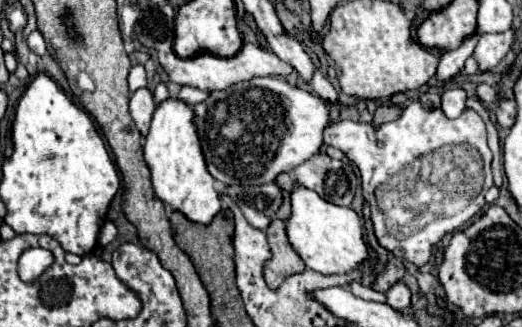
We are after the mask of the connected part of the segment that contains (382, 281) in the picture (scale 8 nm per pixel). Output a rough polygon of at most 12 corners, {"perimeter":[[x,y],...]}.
{"perimeter":[[391,257],[385,271],[373,283],[375,291],[389,291],[403,281],[403,261]]}

